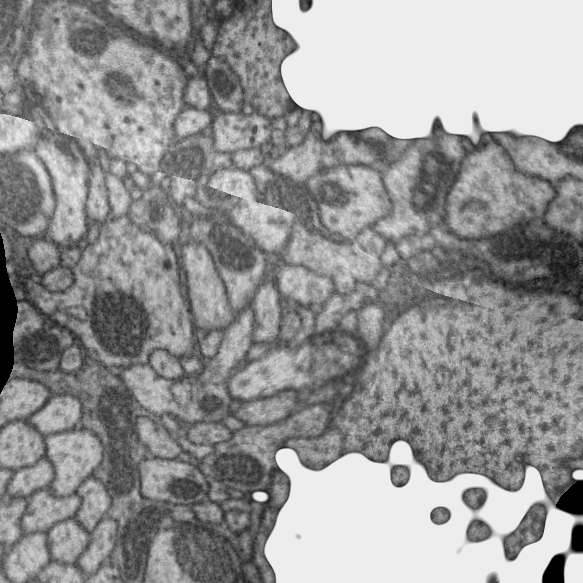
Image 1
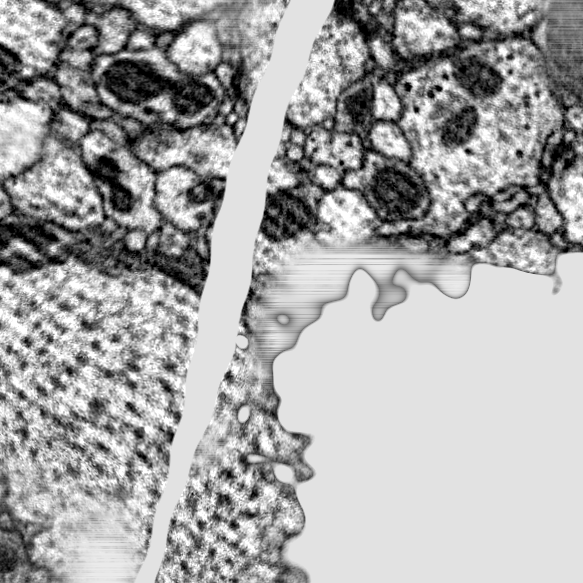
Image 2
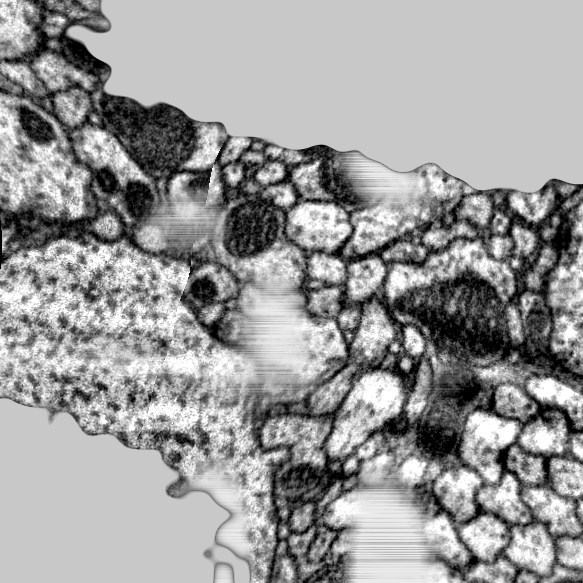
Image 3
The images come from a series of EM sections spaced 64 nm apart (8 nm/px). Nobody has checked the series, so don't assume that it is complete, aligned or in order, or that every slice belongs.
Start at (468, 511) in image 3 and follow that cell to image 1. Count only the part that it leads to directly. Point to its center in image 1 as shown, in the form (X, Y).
(96, 504)

